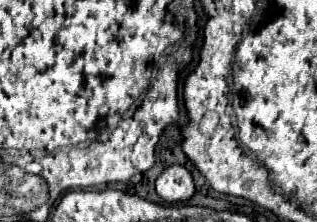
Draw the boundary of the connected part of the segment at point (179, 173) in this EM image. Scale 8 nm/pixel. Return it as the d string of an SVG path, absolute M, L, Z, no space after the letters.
M168 166L156 178L156 192L166 202L188 200L194 194L192 174L184 166Z

